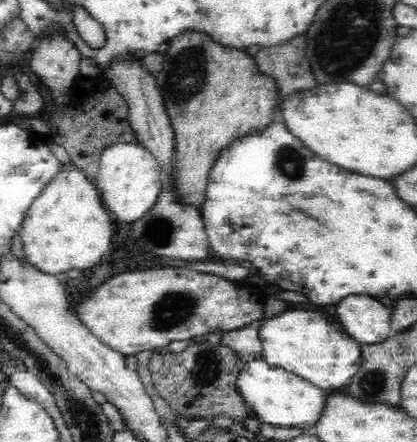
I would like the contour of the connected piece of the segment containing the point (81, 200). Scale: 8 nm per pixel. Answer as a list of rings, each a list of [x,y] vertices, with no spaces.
[[[74,162],[66,163],[42,187],[38,197],[30,205],[19,227],[25,258],[32,261],[34,266],[52,275],[64,275],[69,270],[82,271],[98,266],[102,257],[110,253],[110,243],[114,235],[114,217],[104,207],[100,191],[95,184],[94,177],[78,168]]]

